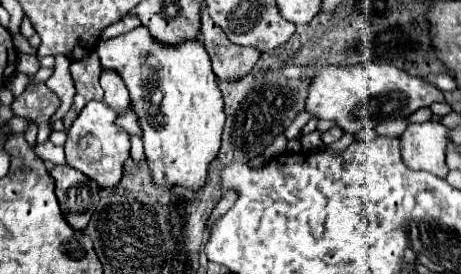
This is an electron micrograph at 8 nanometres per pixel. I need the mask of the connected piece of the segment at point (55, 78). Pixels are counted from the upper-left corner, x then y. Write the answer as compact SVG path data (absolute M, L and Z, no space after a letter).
M58 55L56 57L56 67L54 67L54 75L46 81L46 85L60 97L62 105L60 109L56 111L54 119L62 119L68 109L72 107L72 101L74 101L74 93L76 93L76 87L74 87L74 81L72 81L72 75L70 75L70 59L64 57L64 55Z

